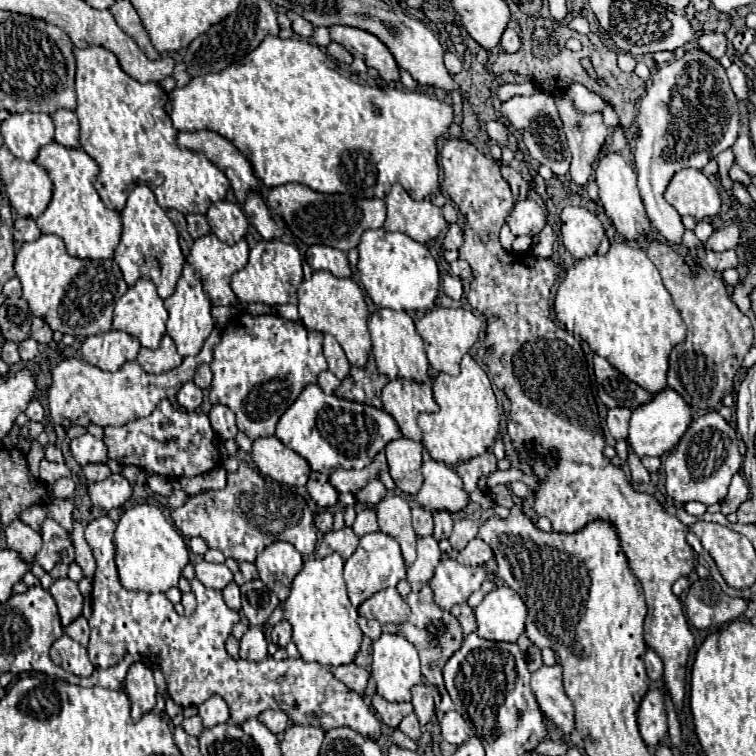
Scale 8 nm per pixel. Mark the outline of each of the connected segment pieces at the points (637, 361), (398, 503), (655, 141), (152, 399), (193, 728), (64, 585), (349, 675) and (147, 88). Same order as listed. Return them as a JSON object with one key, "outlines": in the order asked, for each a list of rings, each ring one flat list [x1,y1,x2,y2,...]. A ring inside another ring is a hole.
{"outlines":[[[618,242,612,244,608,254,604,256,594,254,590,258,582,258,574,262,574,266,566,272,566,278,558,288,554,310,556,310,556,318,568,332,578,334,584,342,590,344,592,352,606,358,628,380,636,382,650,394,658,394,662,392,662,388,666,388,668,358,672,348,686,338,686,324,682,322,670,292,662,284,662,276,658,268,642,248,626,242]],[[388,492,388,496,376,504,378,524,380,530,388,536,392,536,402,550,404,564,412,566,416,560,416,540,418,536,412,530,412,518,410,518,410,506,404,498,396,496,394,492]],[[688,48,680,58,658,68,652,76,652,86,644,94,638,108,638,142,636,170,638,188,646,214,656,232,672,246,682,244,682,216,666,202,664,192,672,176,682,168,704,168,720,152,734,146,740,132,740,108,728,82,726,70,718,60,700,48],[680,80,680,86,678,86]],[[214,328,196,356,184,358,178,368,158,376,144,372,138,362,126,362,118,372,104,372,88,362,80,362,74,358,64,360,52,370,52,386,48,390,52,422,64,428,76,424,86,428,92,422,98,426,124,426,132,420,150,416,150,412,158,406,162,398,176,396,180,386,194,378,194,372,200,364,212,362,212,352,218,340,220,340,220,330]],[[192,716,192,718,188,718,188,720,184,720,182,722,182,728,190,734,190,736,200,736,200,732,204,730,204,726,202,726,202,720,198,718,198,716]],[[70,578,56,580,50,586,50,594,58,604,60,622,66,628,66,624,72,624,82,614,82,594,78,590,78,584]],[[344,664,344,666,338,666,338,668,332,668,332,674,334,674,340,682,344,682,350,690,354,690,354,692,358,692,358,694,364,694,366,682,368,682,368,678,370,678,370,674,368,674,364,668,356,666,356,664]],[[74,48,76,60,75,93,78,94,78,108,76,116,80,120,80,144,88,156,92,156,100,166,100,176,97,178,96,190,106,204,106,208,122,212,126,198,134,184,146,184,158,198,158,204,164,210,178,210,182,214,204,214,210,204,224,200,230,188,228,178,222,170,218,170,204,154,182,150,176,144,176,134,172,120,170,120,170,98,168,94,154,82,140,84,130,78,118,64,116,56,102,48]]]}

